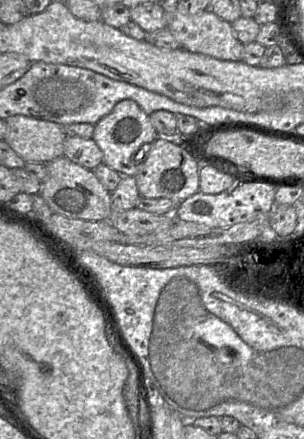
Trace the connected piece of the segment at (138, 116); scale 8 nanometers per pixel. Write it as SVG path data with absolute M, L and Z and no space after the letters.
M133 100L119 101L112 111L94 125L92 139L103 153L103 163L121 176L135 176L139 170L138 151L145 149L157 138L149 115Z

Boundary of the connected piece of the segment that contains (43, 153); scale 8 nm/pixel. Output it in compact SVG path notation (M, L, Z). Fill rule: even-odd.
M14 115L6 119L5 141L26 162L47 164L64 156L66 134L55 122Z

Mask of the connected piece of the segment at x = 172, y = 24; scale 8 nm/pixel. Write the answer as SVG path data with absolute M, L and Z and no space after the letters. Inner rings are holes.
M173 3L166 5L167 29L180 48L220 60L242 61L243 44L236 38L231 23L219 18L211 9L189 15L180 13Z

